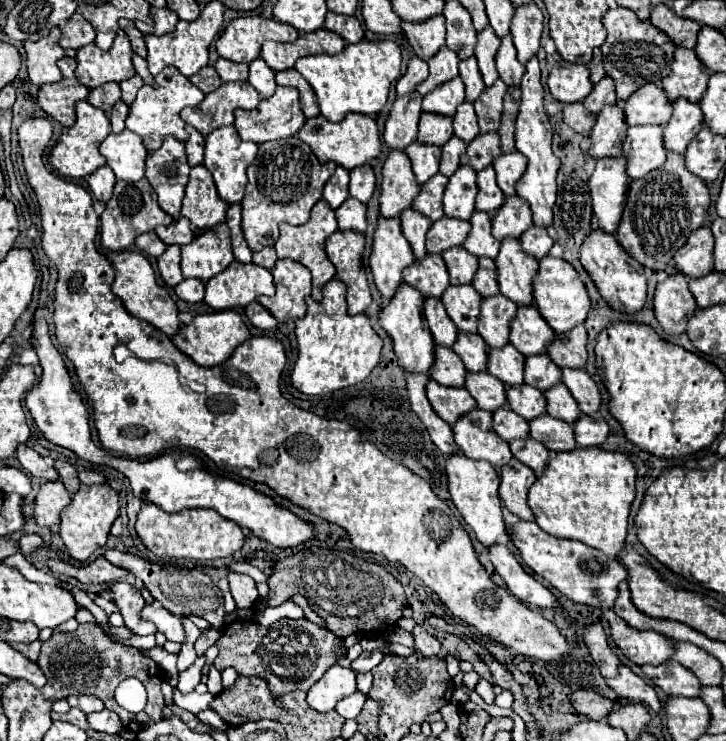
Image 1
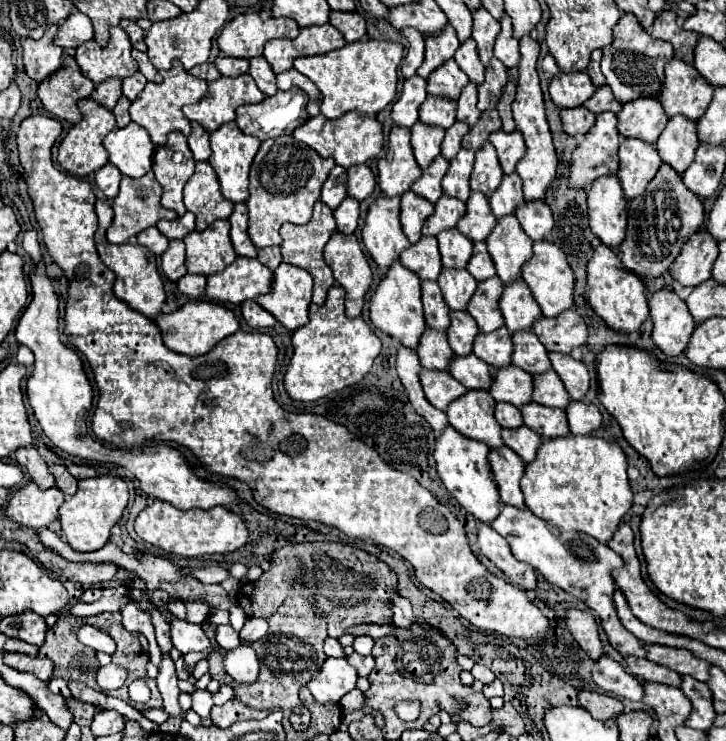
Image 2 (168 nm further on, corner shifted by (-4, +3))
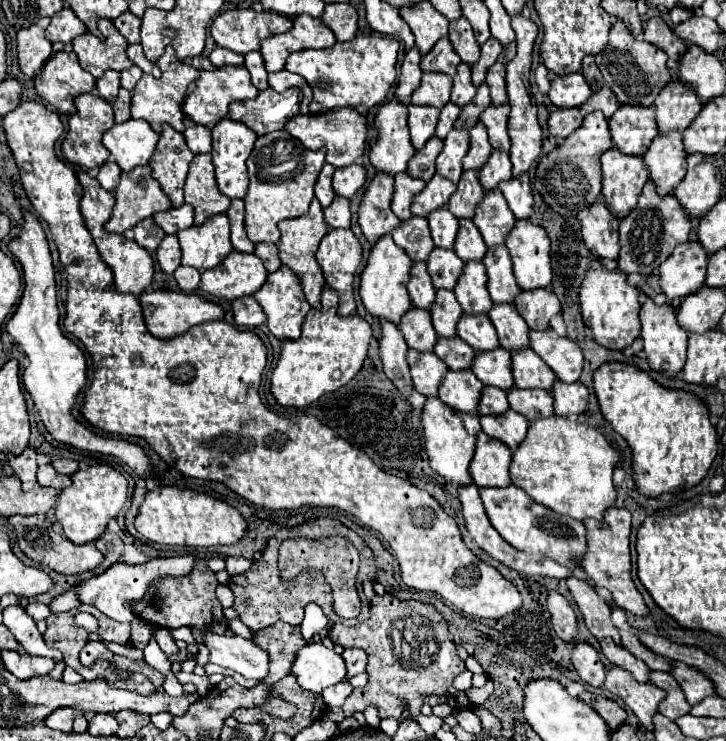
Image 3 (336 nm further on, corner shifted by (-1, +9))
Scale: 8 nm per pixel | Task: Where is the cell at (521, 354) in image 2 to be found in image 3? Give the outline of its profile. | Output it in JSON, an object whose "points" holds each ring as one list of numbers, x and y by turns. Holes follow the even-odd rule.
{"points":[[493,303,487,315,497,331,503,349,511,351,511,349,529,347,529,327,511,303]]}

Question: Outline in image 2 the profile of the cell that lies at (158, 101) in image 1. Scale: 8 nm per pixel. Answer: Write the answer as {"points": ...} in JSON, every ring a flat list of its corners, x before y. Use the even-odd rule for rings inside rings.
{"points":[[172,61,172,69,160,71,160,75,164,81,160,85,158,83,146,83,144,91,130,105,132,121,148,131,154,145,164,145,168,141,168,133,172,133,172,131,182,131,184,135,190,133,192,127,190,127,190,121,184,117,182,107,188,103,198,103,204,97,206,87,208,87,206,81,192,77,182,67,180,61]]}

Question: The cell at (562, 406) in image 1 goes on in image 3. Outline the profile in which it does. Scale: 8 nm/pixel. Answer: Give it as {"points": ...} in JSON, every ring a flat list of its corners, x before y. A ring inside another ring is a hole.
{"points":[[531,349,511,351,511,373,515,387,539,387,549,391,555,383,555,373,551,373,543,359]]}

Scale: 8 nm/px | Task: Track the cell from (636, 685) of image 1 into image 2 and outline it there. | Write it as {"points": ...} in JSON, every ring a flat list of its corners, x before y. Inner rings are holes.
{"points":[[602,657,602,661,596,661,592,675,594,675,594,681,598,687,602,687,604,691,608,691,616,697,620,695,630,701,642,701,642,697,644,697,642,681,638,677,630,675,618,661,614,661,610,657]]}

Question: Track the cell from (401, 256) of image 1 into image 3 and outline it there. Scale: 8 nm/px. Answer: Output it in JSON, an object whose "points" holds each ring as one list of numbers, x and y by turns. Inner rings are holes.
{"points":[[377,173,359,205,359,225,371,245,381,235,391,233,401,223,391,211,391,197,393,177,389,177,387,173]]}

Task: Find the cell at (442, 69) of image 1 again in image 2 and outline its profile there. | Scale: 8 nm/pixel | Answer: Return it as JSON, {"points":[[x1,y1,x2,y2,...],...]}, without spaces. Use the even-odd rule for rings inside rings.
{"points":[[446,25,446,29,438,37,426,37,426,57,424,63,418,67,418,75,428,79,434,69,450,61,460,47,460,41,454,33,452,25]]}

